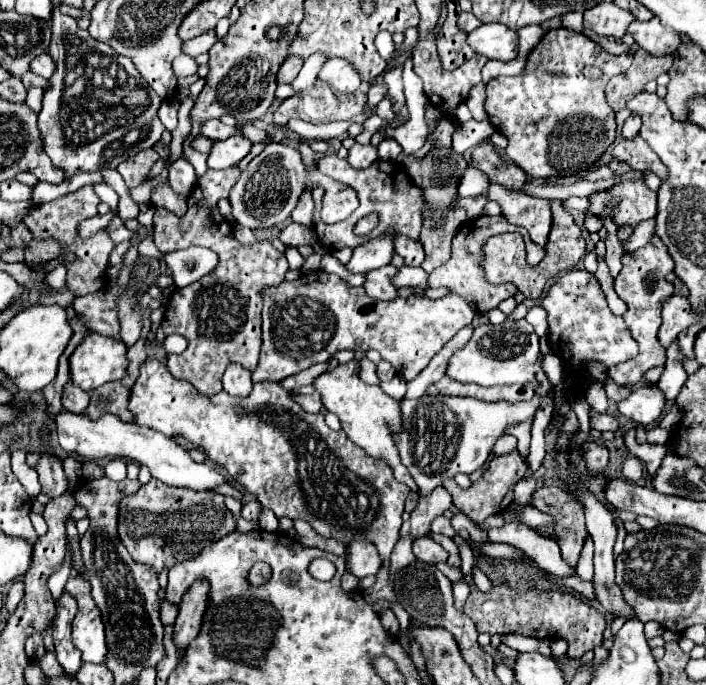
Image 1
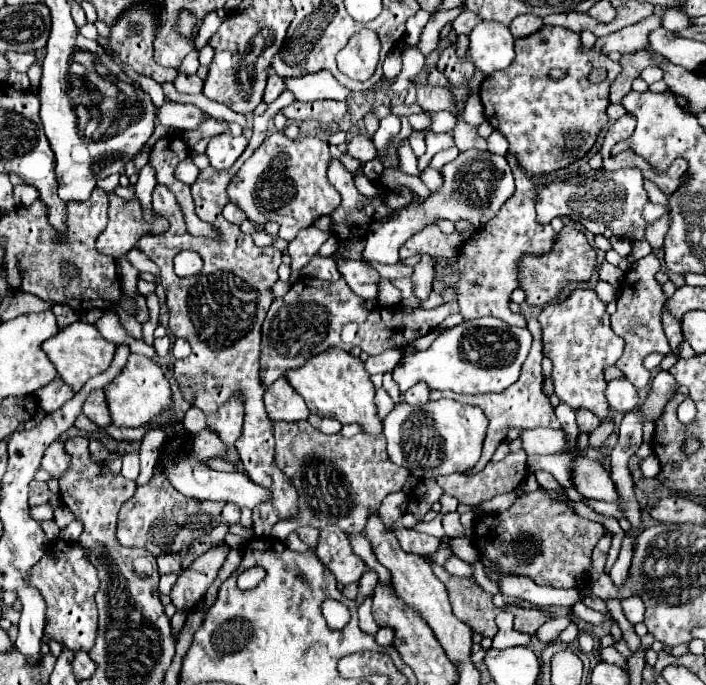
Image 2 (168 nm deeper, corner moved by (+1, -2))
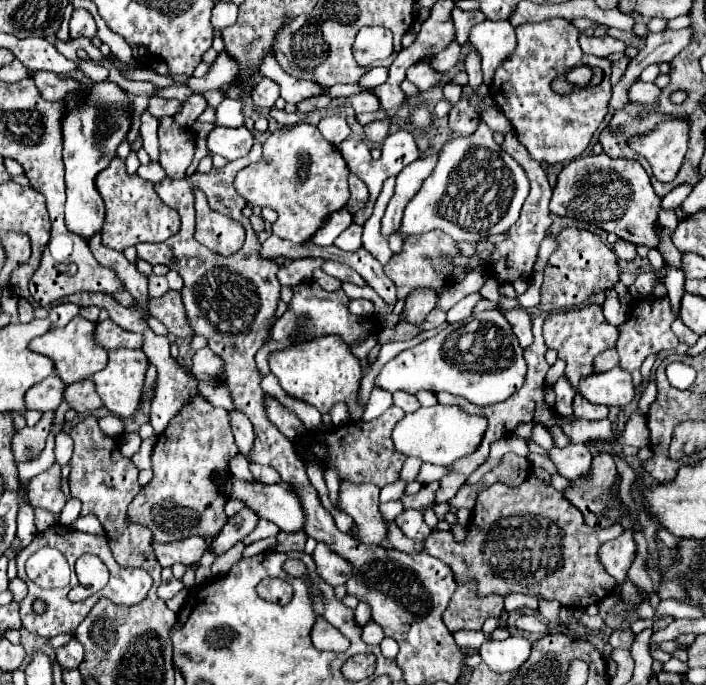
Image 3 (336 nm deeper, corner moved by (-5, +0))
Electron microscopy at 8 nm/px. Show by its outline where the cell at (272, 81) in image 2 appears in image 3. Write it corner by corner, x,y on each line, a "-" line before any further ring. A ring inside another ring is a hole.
264,77
256,83
256,87
250,93
250,99
254,101
254,105
266,107
266,109
270,109
278,97
280,97
280,87
272,79
264,79

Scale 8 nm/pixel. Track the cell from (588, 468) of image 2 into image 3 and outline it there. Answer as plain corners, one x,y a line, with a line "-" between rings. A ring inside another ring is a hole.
568,445
568,447
552,447
548,451
548,457
552,459
552,463
556,465
558,473
570,481
584,477
584,473
590,469
592,463
592,455
588,445

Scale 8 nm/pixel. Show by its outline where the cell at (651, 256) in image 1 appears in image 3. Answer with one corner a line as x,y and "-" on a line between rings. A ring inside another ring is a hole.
646,297
640,301
632,303
632,313
630,319
620,325
620,339
616,343
616,351
620,355
620,369
628,371
632,375
634,385
638,387
642,383
642,375
640,375
640,367
644,363
644,359
652,353
660,353
660,351
674,351
678,347
678,337
672,333
670,325
676,319
676,315
672,315
672,305
668,303
668,299
656,299
656,297

